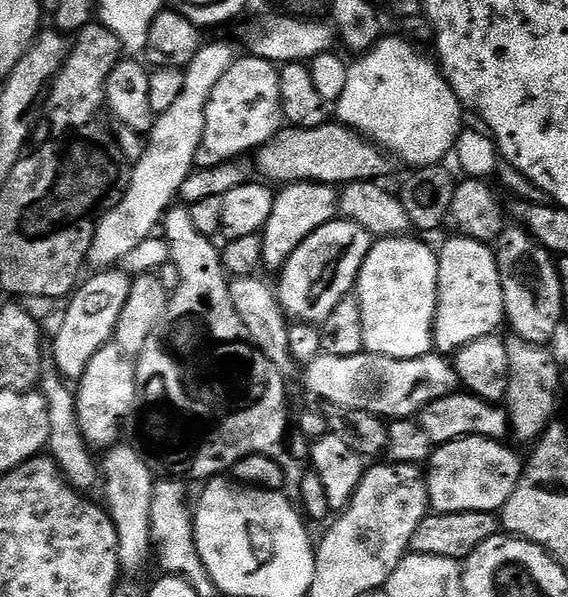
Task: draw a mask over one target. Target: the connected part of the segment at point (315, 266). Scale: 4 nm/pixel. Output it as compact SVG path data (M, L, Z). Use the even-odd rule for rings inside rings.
M337 219L315 229L279 270L278 298L281 309L293 322L322 323L330 311L338 307L340 300L355 290L360 268L373 244L372 234L356 221Z

